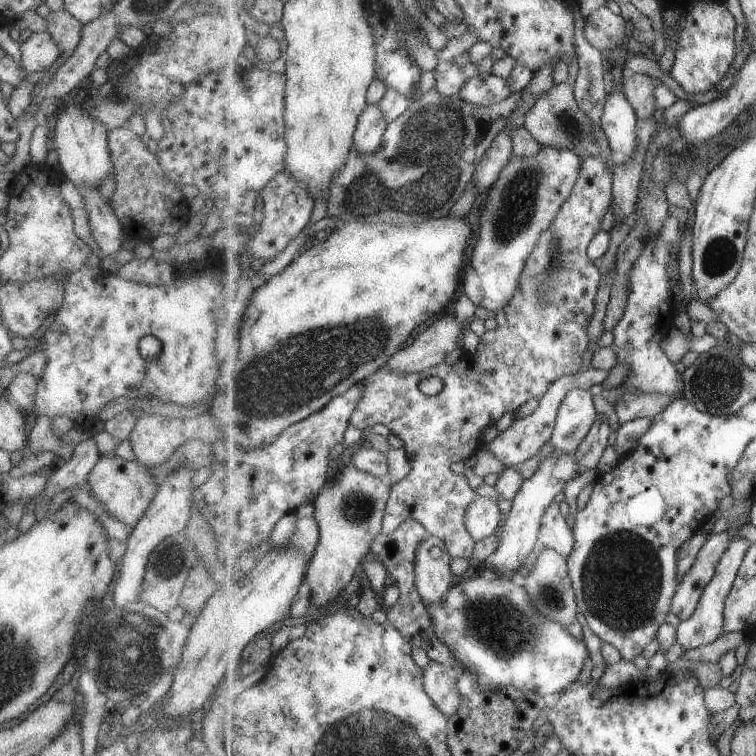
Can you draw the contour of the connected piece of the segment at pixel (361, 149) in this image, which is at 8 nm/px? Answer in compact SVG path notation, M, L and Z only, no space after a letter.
M369 105L367 110L361 114L356 129L354 147L361 154L361 158L367 154L375 154L379 150L388 126L385 118L383 118L380 105Z

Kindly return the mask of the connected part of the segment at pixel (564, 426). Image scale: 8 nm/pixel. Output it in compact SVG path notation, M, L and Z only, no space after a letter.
M588 389L571 390L558 411L556 426L550 439L553 451L557 454L576 454L599 416L595 410L593 394Z

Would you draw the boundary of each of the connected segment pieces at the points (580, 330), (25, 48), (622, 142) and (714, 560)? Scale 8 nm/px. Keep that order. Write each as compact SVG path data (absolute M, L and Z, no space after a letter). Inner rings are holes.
M593 155L584 159L581 174L569 200L561 206L553 224L545 232L541 232L537 248L525 260L519 288L515 290L511 302L496 313L496 328L487 330L480 337L480 344L474 352L465 350L455 364L443 362L425 372L407 376L383 366L361 382L363 396L349 420L349 426L363 431L375 424L384 425L403 441L412 466L411 473L392 486L393 492L382 528L385 534L395 532L408 519L415 519L425 526L430 535L437 536L447 546L452 557L471 561L476 541L467 530L466 516L469 506L479 495L469 486L465 474L457 474L449 466L467 460L480 450L483 443L477 440L477 434L481 434L484 428L495 425L507 413L513 414L514 410L519 410L528 400L540 400L559 378L583 369L583 356L589 345L587 328L595 315L596 300L603 278L599 268L589 258L588 249L593 238L602 231L605 214L613 203L613 176L614 170L607 166L607 160L603 156ZM431 377L439 378L443 384L441 392L435 396L423 394L419 390L419 382Z
M32 33L20 44L19 66L27 73L39 72L48 68L57 60L60 54L53 38L42 33Z
M624 93L607 94L600 120L604 135L610 144L614 165L629 162L639 146L637 138L639 120Z
M727 531L719 534L710 533L695 564L683 576L671 610L681 621L689 620L695 614L705 590L716 577L719 562L731 544L731 538L733 536Z

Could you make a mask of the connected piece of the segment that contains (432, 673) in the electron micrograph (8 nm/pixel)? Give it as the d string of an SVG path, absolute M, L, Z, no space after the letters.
M436 661L424 668L424 690L448 718L453 716L461 703L455 672Z

